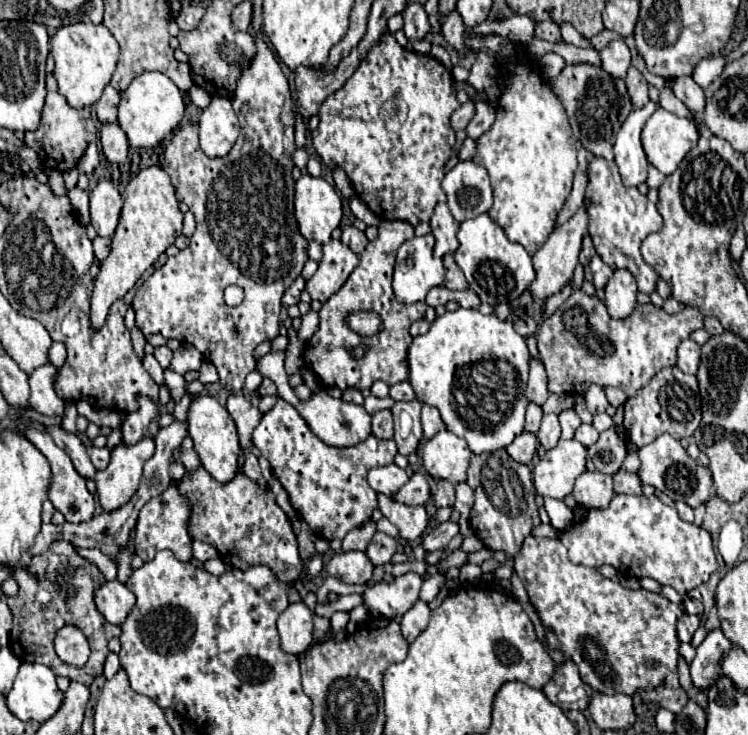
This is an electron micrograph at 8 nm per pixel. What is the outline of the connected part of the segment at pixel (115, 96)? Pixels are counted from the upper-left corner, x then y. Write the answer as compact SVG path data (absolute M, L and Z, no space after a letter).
M108 85L104 89L104 95L96 103L96 115L100 123L116 123L118 121L118 103L120 103L120 93Z

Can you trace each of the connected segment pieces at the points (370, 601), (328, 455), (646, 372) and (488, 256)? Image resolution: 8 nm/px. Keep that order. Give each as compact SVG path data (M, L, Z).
M410 571L400 577L394 577L392 583L372 583L362 591L362 603L366 605L372 617L402 617L418 601L420 585L420 575Z
M280 397L254 429L252 441L260 449L262 457L266 457L272 465L272 471L280 479L282 487L288 491L292 507L318 537L328 541L344 539L350 529L370 521L370 515L376 509L376 493L366 483L366 473L372 467L394 463L394 455L398 453L392 439L382 441L374 435L356 447L328 447L310 433L298 411Z
M574 289L558 311L544 319L538 333L538 349L542 365L548 373L548 389L552 393L584 395L590 385L620 387L632 397L660 369L672 367L678 361L678 343L704 327L704 315L696 307L684 307L670 315L652 303L636 305L630 317L612 319L606 303L596 295L586 295Z
M486 213L474 219L466 219L458 231L460 247L454 253L458 267L464 271L470 289L484 301L496 307L498 303L510 303L522 295L536 279L532 257L518 243L512 243L500 225L496 225Z

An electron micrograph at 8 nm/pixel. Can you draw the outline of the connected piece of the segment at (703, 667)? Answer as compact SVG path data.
M722 629L708 631L706 639L696 649L696 657L690 665L692 681L700 689L708 689L708 685L718 679L720 675L720 663L726 655L726 651L732 649L732 643L724 637Z

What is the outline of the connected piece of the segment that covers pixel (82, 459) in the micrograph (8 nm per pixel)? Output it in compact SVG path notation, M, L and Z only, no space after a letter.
M48 427L46 431L52 435L54 443L68 453L68 457L72 459L76 471L78 471L84 479L94 479L96 469L94 469L94 465L92 465L92 461L90 461L90 457L88 457L86 447L82 445L82 441L80 441L74 433L66 433L62 427Z

